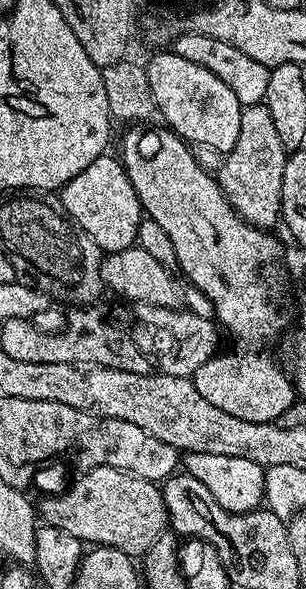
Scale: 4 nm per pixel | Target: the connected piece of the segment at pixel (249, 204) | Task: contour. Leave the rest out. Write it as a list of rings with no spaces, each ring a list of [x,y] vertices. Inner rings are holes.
[[[264,103],[247,105],[242,111],[242,126],[238,130],[238,142],[223,157],[218,173],[220,188],[230,202],[236,215],[248,224],[265,230],[275,229],[275,224],[281,219],[280,203],[282,202],[282,170],[286,166],[289,153],[285,152],[278,133],[274,130],[274,121],[270,118],[270,110]]]

